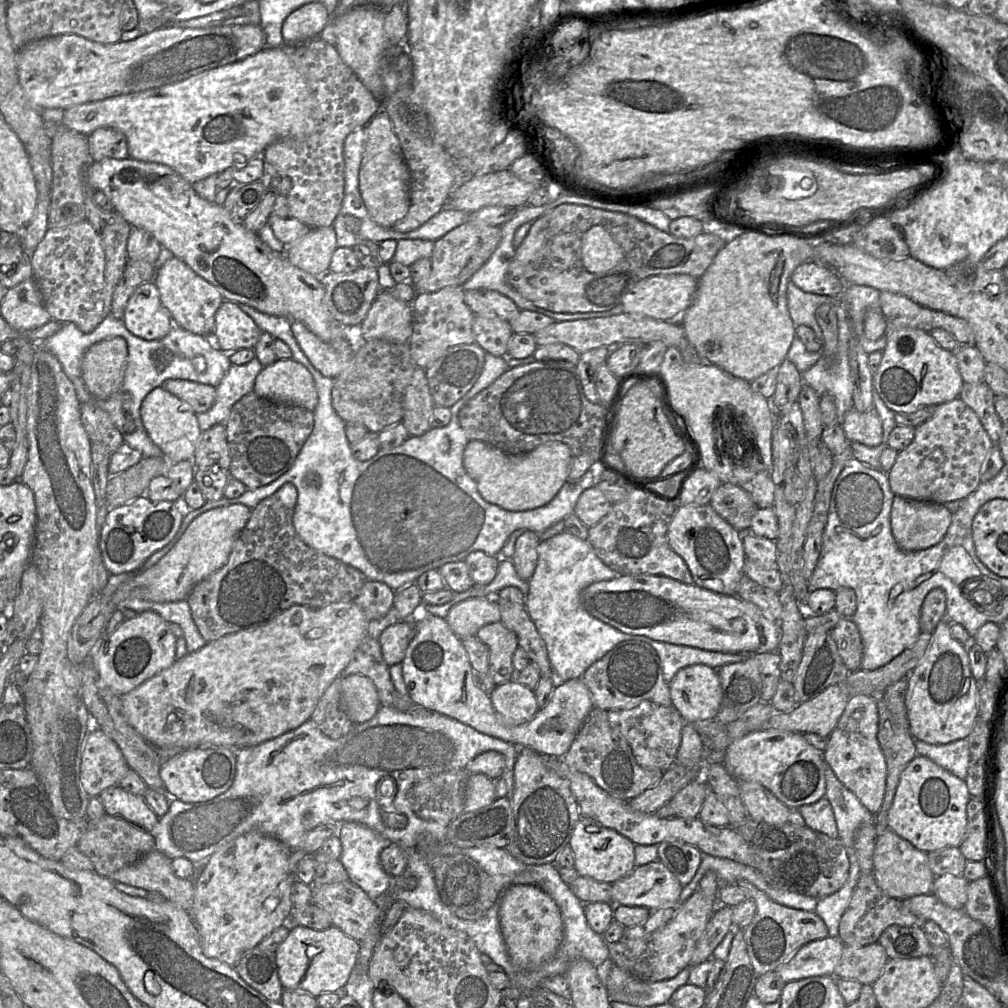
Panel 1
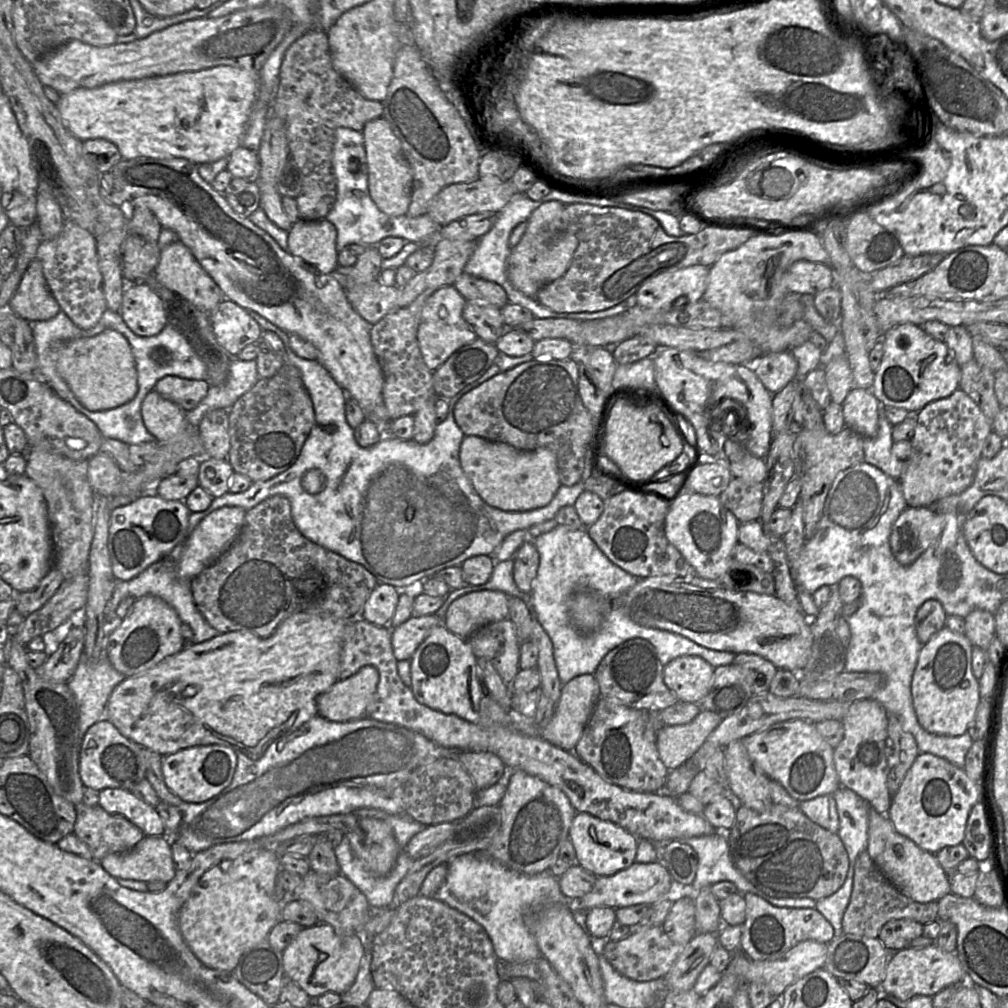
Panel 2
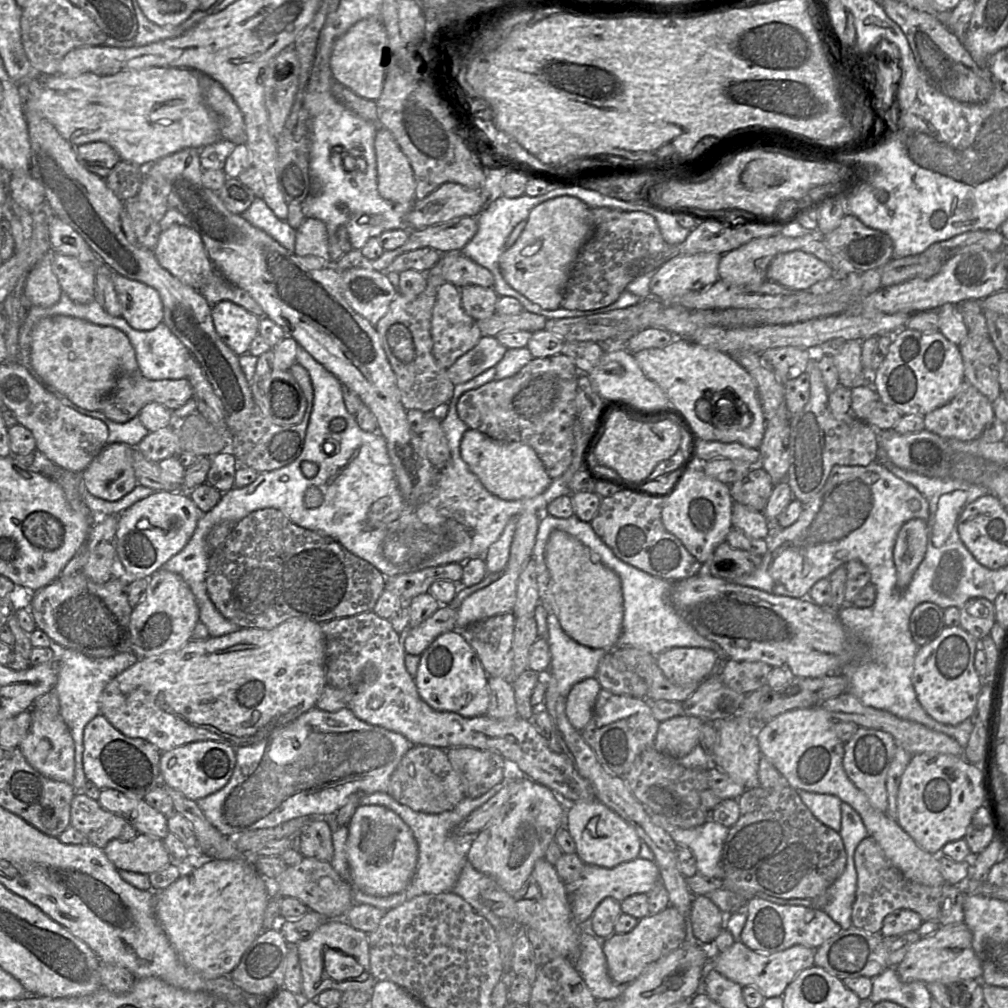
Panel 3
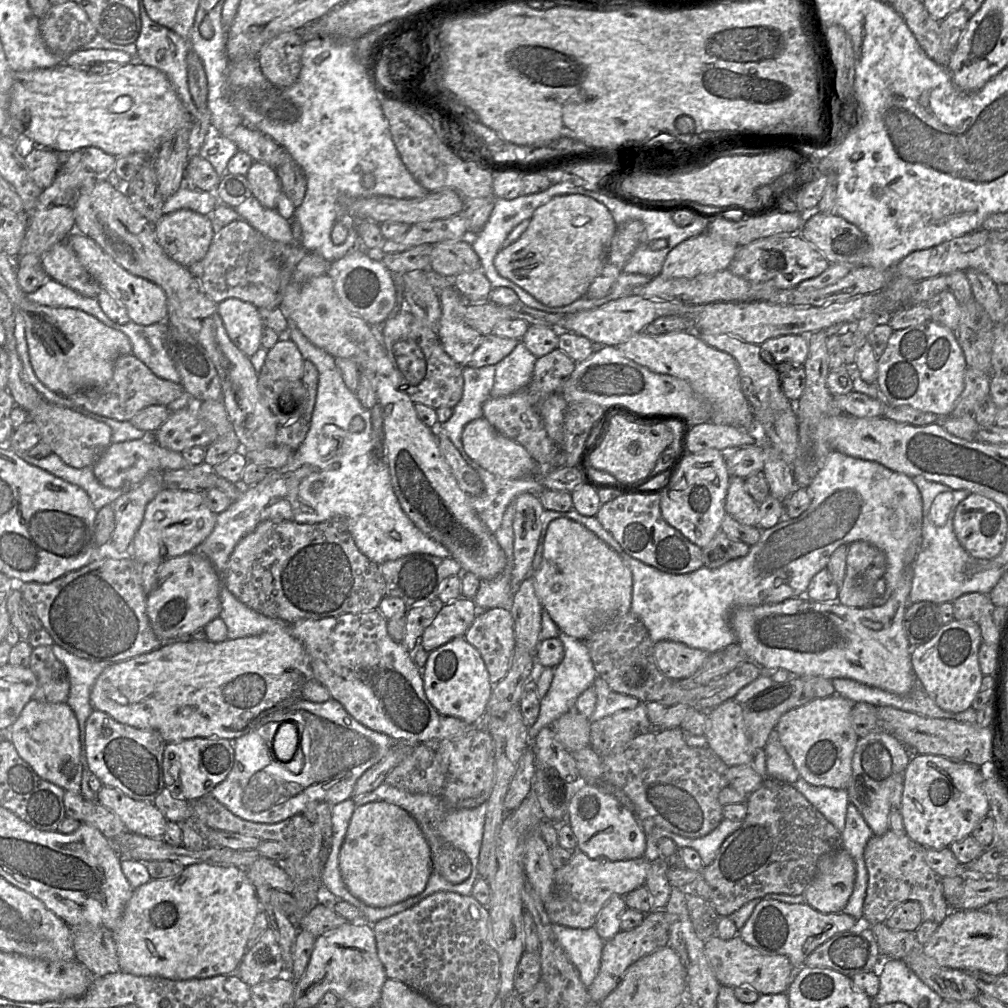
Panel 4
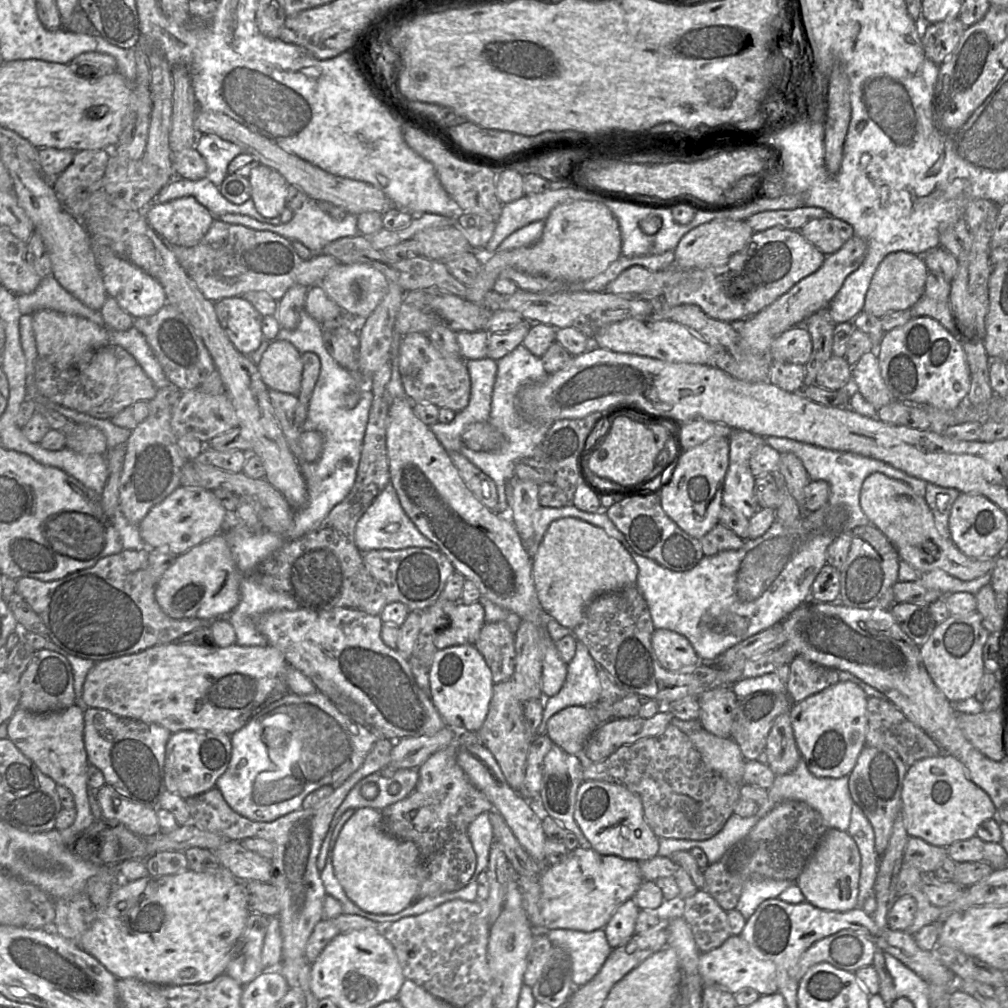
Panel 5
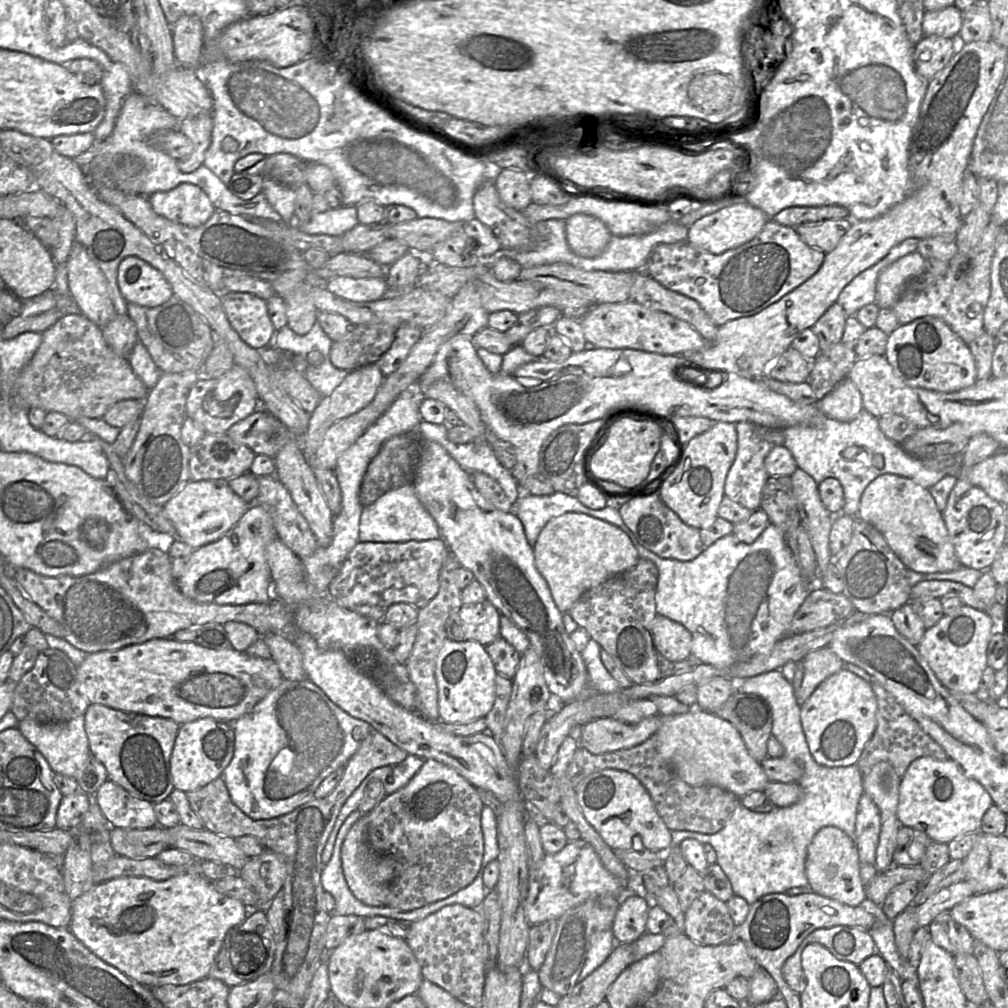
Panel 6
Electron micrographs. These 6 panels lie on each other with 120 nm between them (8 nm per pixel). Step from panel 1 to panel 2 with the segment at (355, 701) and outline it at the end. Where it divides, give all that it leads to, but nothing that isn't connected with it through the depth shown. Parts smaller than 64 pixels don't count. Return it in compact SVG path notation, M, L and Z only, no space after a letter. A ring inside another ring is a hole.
M373 666L362 667L355 675L338 680L317 698L318 714L333 722L349 722L367 716L367 709L374 700L379 682L379 672Z

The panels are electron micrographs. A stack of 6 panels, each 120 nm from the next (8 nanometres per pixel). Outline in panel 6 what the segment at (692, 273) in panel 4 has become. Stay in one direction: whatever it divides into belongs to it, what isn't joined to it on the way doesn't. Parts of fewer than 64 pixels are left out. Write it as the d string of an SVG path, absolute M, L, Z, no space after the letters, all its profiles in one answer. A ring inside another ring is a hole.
M748 202L736 203L703 217L689 227L687 242L712 254L721 254L752 240L769 221L768 216Z

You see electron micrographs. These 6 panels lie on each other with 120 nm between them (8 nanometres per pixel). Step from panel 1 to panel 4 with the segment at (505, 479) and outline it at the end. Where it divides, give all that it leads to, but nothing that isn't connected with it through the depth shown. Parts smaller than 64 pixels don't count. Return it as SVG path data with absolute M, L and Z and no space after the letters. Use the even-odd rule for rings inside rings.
M485 419L469 422L462 433L462 444L467 455L480 467L505 479L517 479L536 471L537 463L528 451L517 442L500 434Z

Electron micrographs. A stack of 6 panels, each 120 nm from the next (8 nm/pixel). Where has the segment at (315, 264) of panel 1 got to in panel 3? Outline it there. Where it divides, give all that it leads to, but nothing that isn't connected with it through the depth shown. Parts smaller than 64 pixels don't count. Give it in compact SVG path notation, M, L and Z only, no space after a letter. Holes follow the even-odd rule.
M304 218L296 229L294 253L300 257L316 258L323 265L331 266L328 233L323 221Z

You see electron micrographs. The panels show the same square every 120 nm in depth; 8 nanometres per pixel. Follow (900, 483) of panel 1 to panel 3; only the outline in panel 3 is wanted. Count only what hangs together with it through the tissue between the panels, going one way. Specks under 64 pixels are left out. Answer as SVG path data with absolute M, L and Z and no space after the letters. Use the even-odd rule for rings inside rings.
M963 380L955 396L945 405L923 416L924 429L945 439L970 441L980 437L995 418L992 403L971 383Z

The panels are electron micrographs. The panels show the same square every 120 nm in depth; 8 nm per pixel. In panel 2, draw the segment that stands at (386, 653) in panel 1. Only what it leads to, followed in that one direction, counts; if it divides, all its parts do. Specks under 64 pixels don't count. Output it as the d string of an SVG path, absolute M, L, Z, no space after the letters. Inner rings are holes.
M434 614L412 616L403 624L392 628L391 642L395 658L398 661L410 661L418 646L441 624L443 620Z

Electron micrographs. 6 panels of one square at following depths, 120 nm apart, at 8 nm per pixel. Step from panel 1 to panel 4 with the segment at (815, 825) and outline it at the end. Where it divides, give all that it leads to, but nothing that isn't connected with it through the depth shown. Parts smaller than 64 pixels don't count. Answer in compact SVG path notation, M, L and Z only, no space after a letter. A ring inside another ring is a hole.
M799 777L792 786L799 791L840 833L845 828L847 806L846 789L815 786Z

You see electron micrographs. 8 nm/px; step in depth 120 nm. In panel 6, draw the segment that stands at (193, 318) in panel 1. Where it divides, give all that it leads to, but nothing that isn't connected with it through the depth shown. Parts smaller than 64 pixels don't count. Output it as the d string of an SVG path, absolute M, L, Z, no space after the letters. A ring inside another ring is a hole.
M189 183L153 193L149 196L149 202L156 214L189 227L201 226L216 210L207 194Z

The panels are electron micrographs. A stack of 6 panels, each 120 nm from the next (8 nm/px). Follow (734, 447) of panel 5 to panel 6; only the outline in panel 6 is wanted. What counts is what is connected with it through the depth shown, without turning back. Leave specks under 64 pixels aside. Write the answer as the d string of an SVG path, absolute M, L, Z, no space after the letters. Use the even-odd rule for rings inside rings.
M748 421L735 423L737 432L737 451L724 484L724 494L733 501L754 511L760 508L762 490L769 477L764 467L767 454L776 446L783 445L783 429L770 428Z

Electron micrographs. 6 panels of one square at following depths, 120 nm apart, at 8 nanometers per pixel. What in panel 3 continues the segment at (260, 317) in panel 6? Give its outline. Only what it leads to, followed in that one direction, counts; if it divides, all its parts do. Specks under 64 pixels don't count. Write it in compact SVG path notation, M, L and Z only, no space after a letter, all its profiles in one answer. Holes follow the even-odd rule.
M223 300L212 305L212 318L223 342L238 356L247 354L252 340L258 335L260 317L232 301Z

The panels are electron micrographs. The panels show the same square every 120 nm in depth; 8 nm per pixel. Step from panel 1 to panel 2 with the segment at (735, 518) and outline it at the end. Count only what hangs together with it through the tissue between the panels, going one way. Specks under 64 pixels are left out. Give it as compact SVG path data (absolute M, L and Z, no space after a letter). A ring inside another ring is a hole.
M733 478L718 498L721 504L733 513L739 524L742 524L759 520L763 489L763 483L748 483Z

